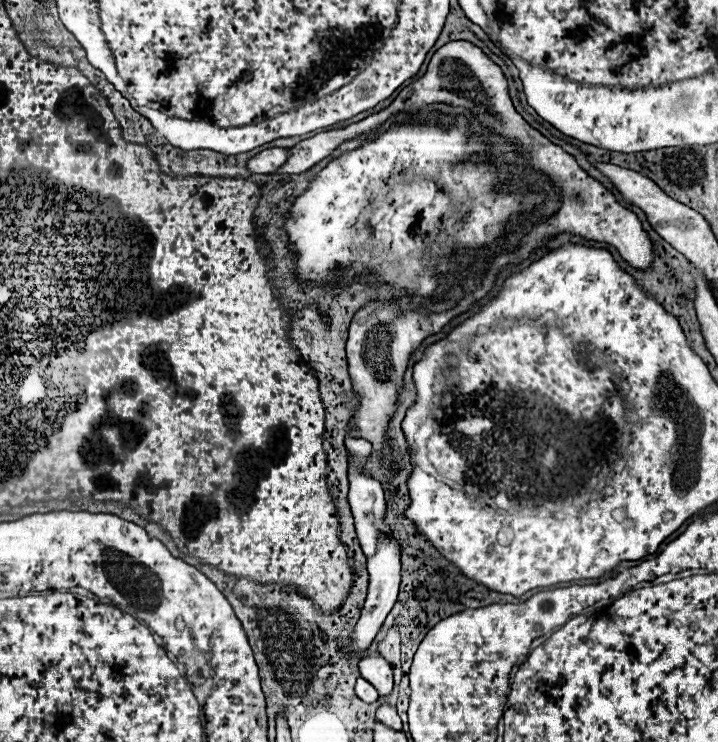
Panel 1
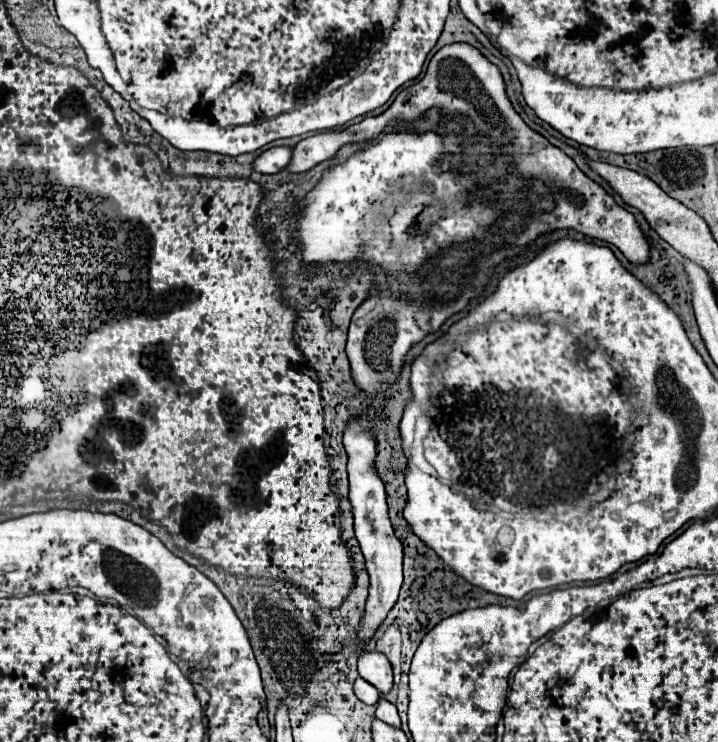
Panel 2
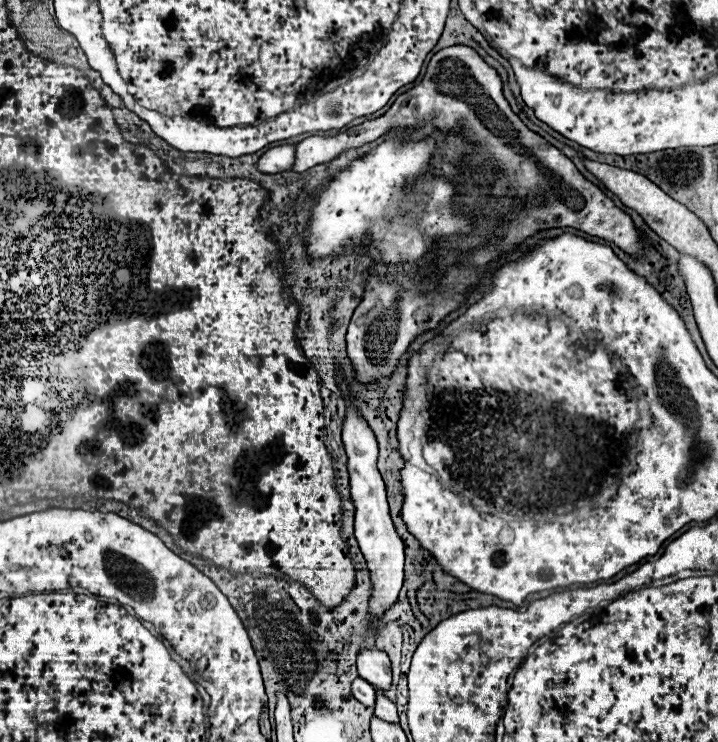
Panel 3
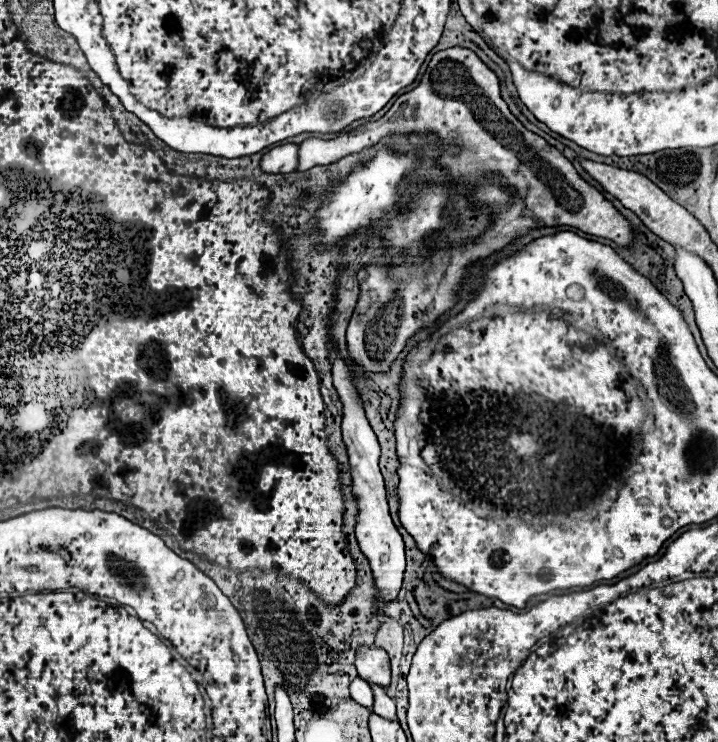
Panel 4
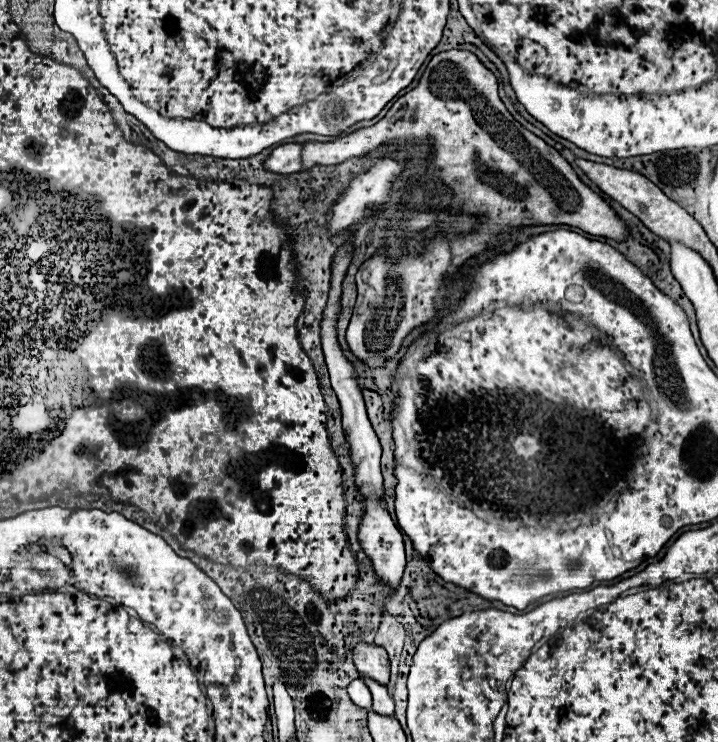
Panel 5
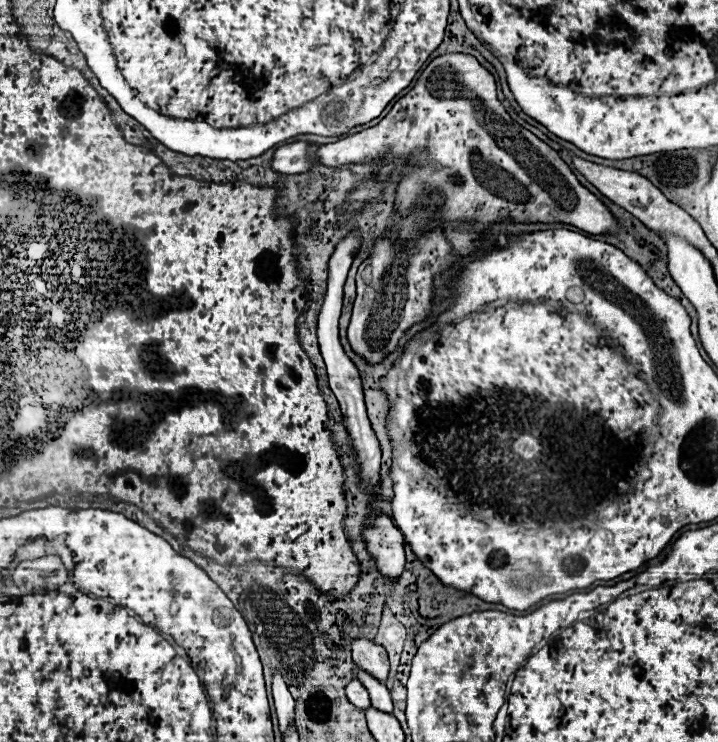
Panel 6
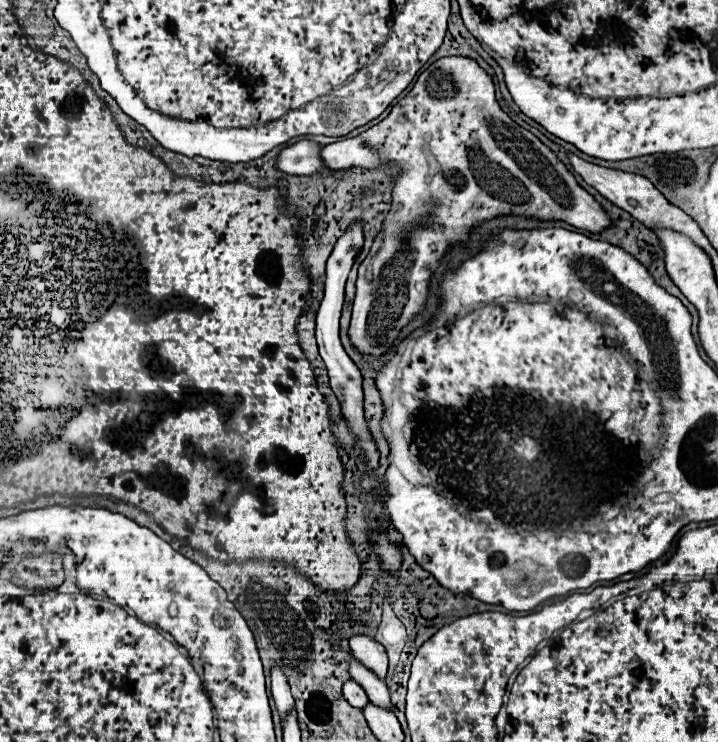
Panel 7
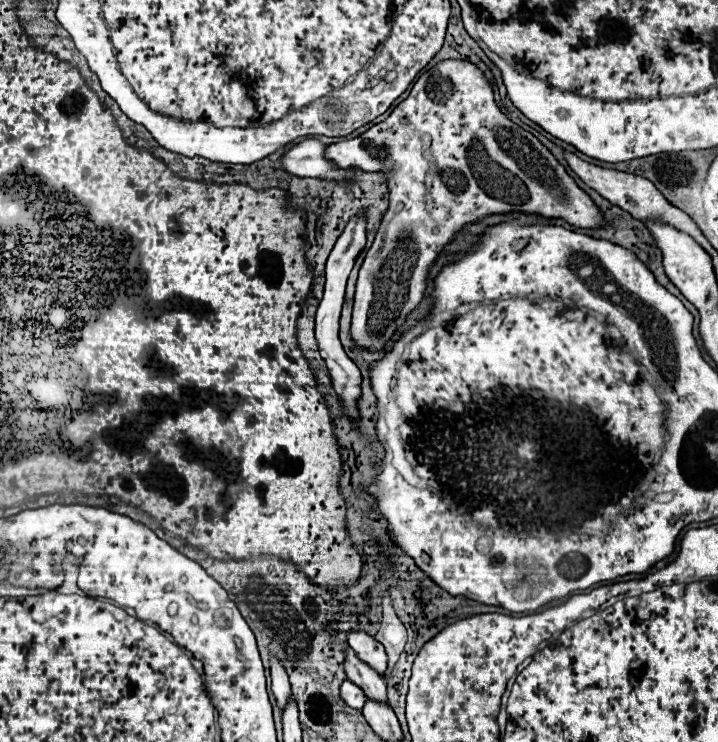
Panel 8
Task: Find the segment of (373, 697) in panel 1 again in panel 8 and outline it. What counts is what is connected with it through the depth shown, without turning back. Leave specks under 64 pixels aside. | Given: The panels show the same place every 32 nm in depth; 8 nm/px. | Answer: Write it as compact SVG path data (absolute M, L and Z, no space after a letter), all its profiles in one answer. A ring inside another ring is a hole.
M346 680L340 688L340 694L344 698L344 702L350 706L350 708L356 708L360 710L364 704L366 704L366 694L362 692L362 688L358 688L354 682Z

